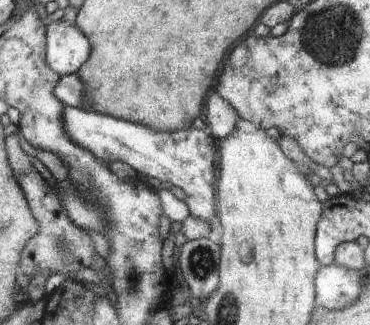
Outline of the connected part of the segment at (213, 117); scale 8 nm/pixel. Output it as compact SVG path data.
M217 93L207 99L205 119L212 135L221 140L233 137L239 121L239 113Z

